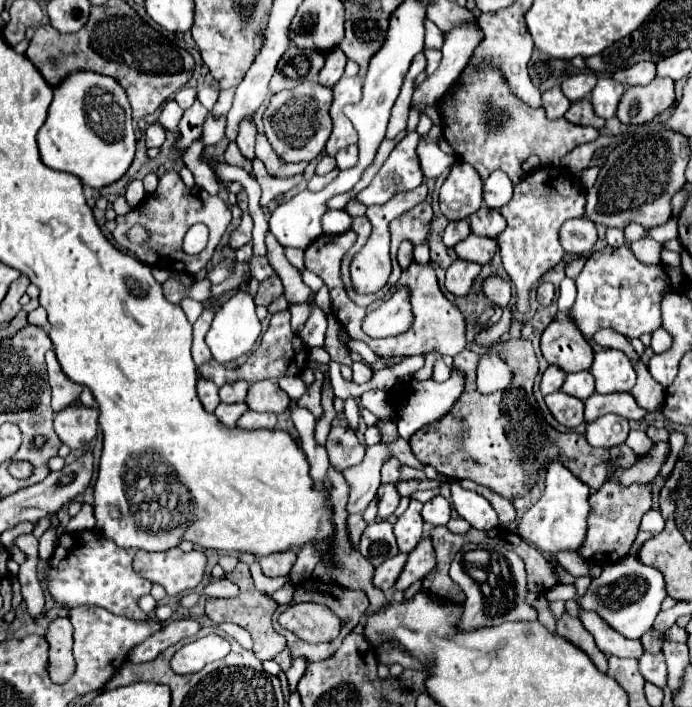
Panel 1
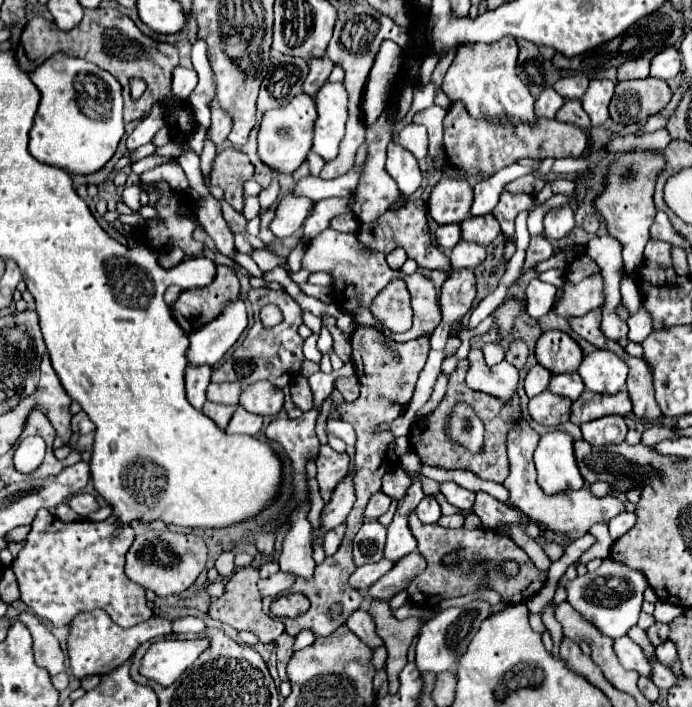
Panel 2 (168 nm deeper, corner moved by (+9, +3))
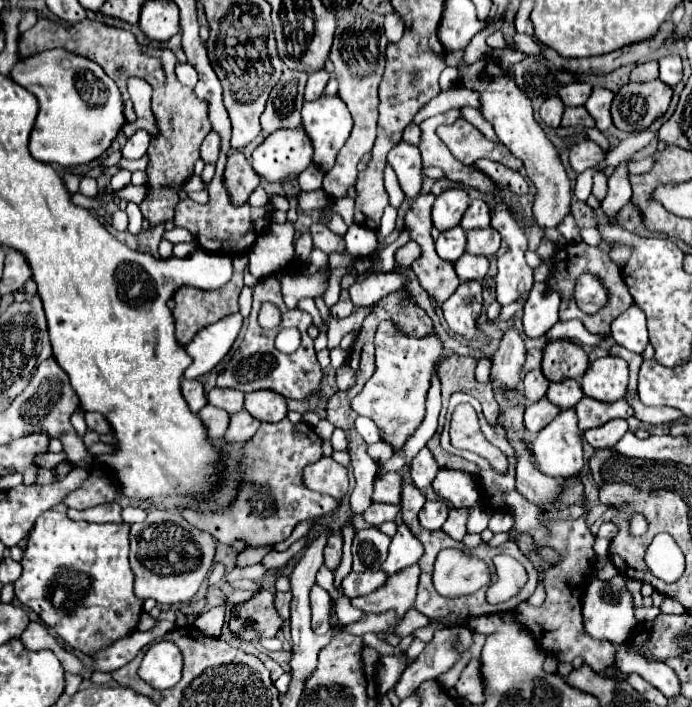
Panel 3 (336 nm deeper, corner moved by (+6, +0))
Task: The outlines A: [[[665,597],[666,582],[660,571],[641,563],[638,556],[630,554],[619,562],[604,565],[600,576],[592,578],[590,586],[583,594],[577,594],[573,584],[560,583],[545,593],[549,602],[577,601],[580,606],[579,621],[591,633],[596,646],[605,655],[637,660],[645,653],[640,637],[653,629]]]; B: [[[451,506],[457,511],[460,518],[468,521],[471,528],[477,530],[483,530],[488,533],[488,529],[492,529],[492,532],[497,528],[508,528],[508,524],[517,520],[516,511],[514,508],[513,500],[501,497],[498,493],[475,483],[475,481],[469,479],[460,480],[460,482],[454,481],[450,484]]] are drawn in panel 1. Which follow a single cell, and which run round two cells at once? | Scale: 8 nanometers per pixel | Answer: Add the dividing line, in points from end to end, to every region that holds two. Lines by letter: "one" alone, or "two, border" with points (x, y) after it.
A: two, border (580, 607), (585, 610), (593, 610), (621, 634), (629, 638), (639, 639)
B: two, border (459, 482), (469, 490), (478, 492), (488, 501), (497, 515), (499, 527)

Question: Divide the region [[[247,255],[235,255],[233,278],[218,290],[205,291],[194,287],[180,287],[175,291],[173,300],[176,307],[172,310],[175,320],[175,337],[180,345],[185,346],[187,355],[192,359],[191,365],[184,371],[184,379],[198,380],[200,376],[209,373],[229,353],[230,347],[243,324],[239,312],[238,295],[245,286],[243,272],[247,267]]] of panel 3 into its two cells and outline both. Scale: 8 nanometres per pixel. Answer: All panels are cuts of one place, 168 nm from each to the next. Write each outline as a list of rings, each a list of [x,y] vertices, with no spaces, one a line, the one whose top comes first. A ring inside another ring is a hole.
[[[235,255],[233,266],[233,278],[218,290],[205,291],[194,287],[180,287],[175,291],[173,300],[176,302],[176,307],[172,310],[173,320],[175,320],[175,337],[180,345],[185,346],[198,331],[216,323],[216,321],[223,319],[226,315],[239,312],[238,295],[242,291],[242,287],[245,286],[243,280],[243,272],[247,267],[248,260],[247,255]]]
[[[232,313],[198,331],[192,341],[185,345],[185,351],[192,363],[184,371],[183,378],[198,380],[200,376],[216,367],[233,346],[242,321],[240,313]]]

